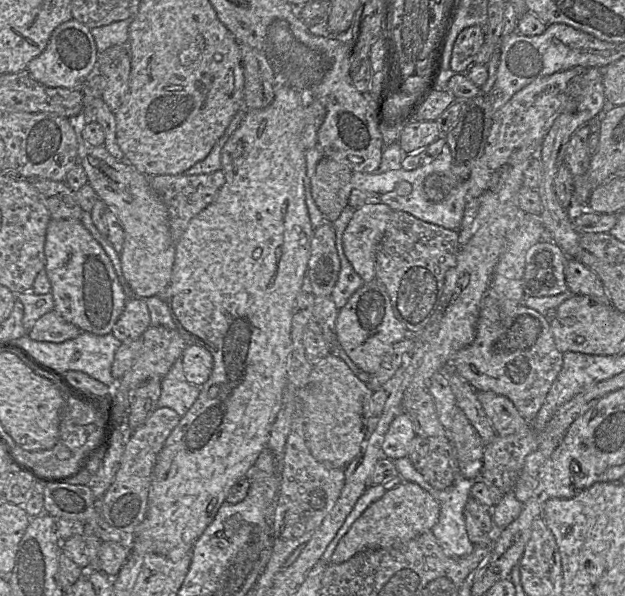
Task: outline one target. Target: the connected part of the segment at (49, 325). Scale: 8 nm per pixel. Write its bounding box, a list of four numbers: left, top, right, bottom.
[27,310,81,343]

